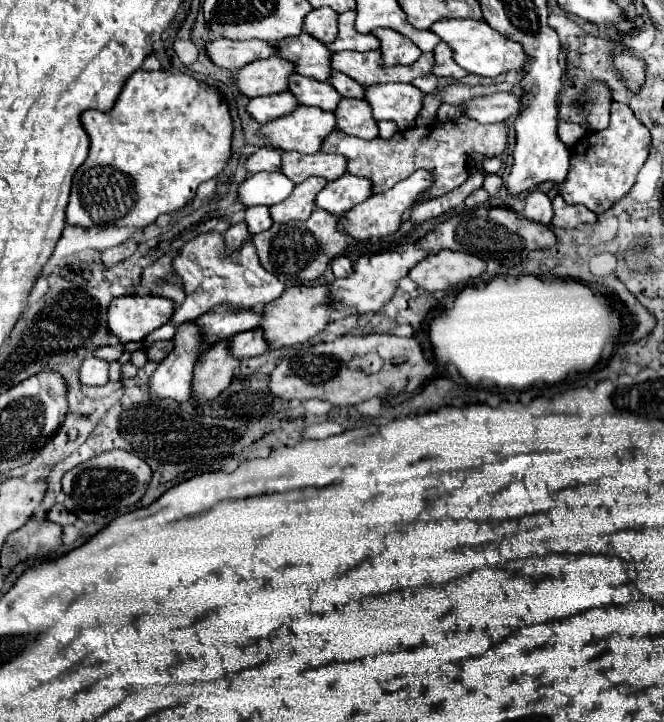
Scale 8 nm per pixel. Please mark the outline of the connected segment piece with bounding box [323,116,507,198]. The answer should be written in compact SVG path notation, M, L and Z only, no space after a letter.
M459 116L457 120L449 120L445 124L435 124L435 126L413 126L409 130L397 132L391 140L383 140L383 138L363 140L363 138L347 136L345 132L335 130L333 136L327 136L323 144L323 152L343 154L349 160L347 170L351 174L373 180L375 194L389 190L399 180L409 178L419 168L433 172L437 180L433 188L421 198L427 198L427 196L437 198L441 194L451 192L459 184L463 184L469 176L467 158L471 154L483 154L491 158L491 156L501 156L505 148L507 148L507 124L505 122L481 124L469 116Z

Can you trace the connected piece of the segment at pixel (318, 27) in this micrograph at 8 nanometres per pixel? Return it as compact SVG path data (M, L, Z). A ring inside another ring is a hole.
M319 8L305 16L305 30L317 40L331 44L337 36L337 18L339 14L331 8Z

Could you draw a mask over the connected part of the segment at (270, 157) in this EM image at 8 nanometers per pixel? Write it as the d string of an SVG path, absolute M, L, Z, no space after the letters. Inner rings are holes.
M261 146L253 156L247 160L247 172L277 172L281 168L281 150L271 146Z

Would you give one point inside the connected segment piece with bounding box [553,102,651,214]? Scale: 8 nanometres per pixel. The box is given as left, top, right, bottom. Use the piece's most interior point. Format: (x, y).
(604, 164)

